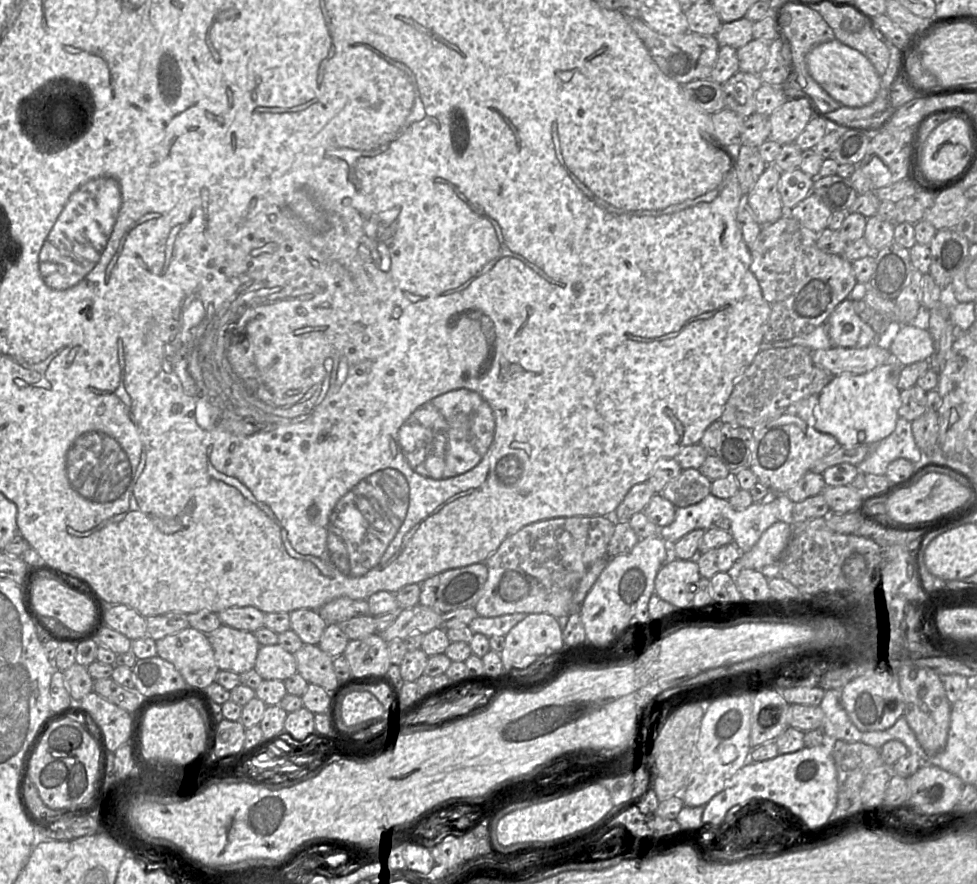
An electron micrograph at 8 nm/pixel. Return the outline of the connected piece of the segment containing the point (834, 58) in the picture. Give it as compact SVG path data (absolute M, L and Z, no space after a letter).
M834 39L819 44L806 56L810 76L836 101L847 107L870 104L880 90L881 76L870 60L858 50Z

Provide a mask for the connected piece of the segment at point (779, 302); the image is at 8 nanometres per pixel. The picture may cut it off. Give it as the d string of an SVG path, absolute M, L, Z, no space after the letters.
M786 213L777 221L763 225L750 248L750 270L757 278L762 295L771 307L770 315L764 323L763 341L788 340L811 333L827 321L842 301L851 296L857 285L852 262L841 255L828 254L820 250L816 245L818 235L819 233L804 227Z

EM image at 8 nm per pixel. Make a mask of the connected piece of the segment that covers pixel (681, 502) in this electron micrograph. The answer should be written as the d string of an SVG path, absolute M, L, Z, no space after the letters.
M682 469L681 473L670 481L660 494L676 507L686 507L700 502L710 494L712 481L699 469Z

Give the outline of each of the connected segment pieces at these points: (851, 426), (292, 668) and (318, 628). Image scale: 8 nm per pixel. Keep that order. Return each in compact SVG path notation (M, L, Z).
M891 356L891 361L866 373L834 375L818 395L818 403L814 408L815 428L822 433L832 435L841 447L873 444L889 436L894 431L899 418L901 391L898 388L898 378L901 368L902 366Z
M279 644L260 646L254 669L263 680L285 681L297 673L294 654Z
M298 609L290 613L290 629L306 645L318 645L326 626L326 619L317 610Z

